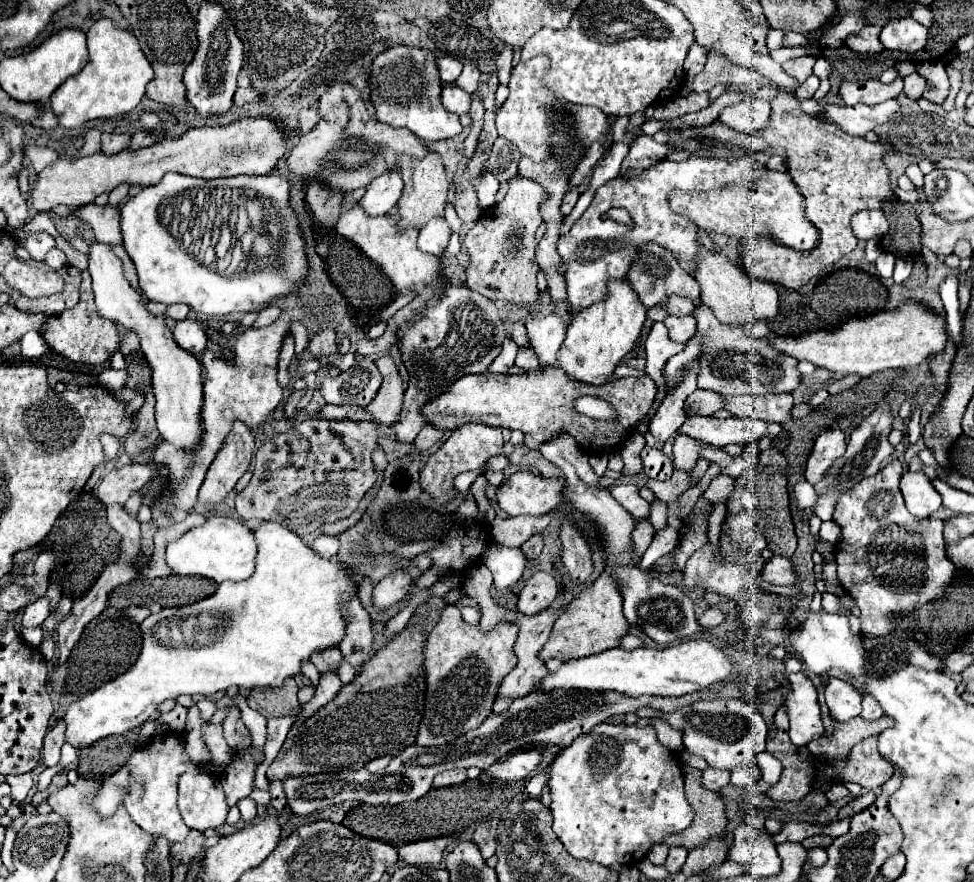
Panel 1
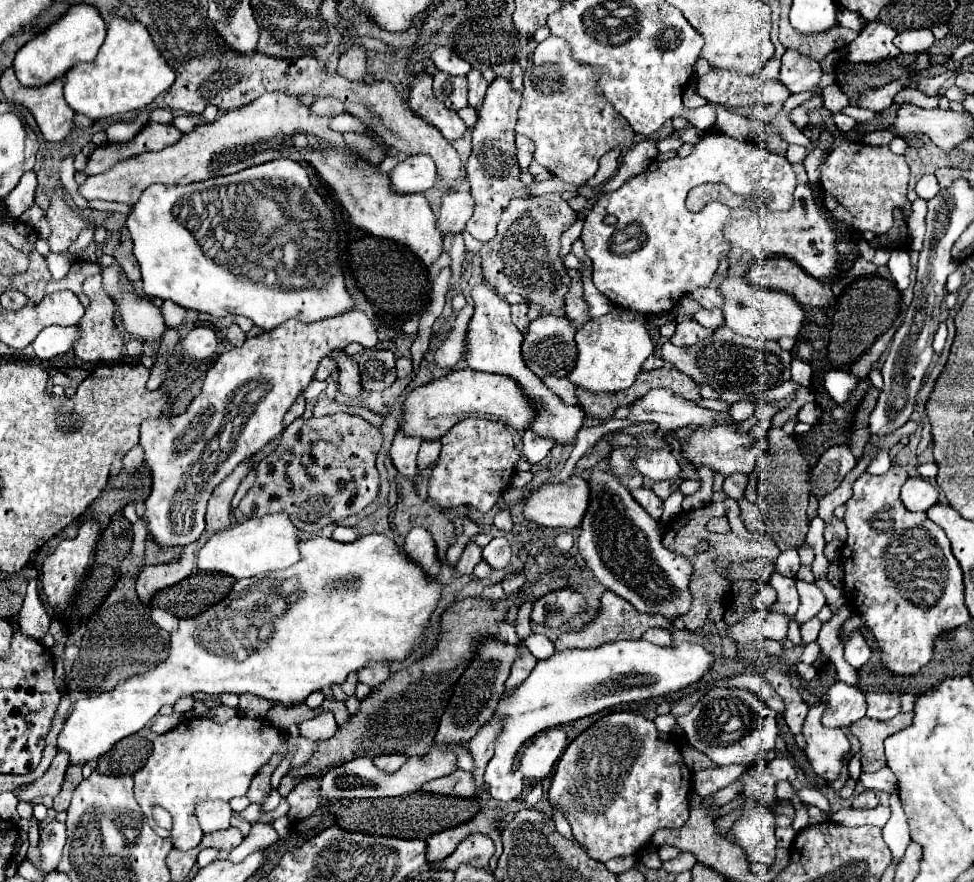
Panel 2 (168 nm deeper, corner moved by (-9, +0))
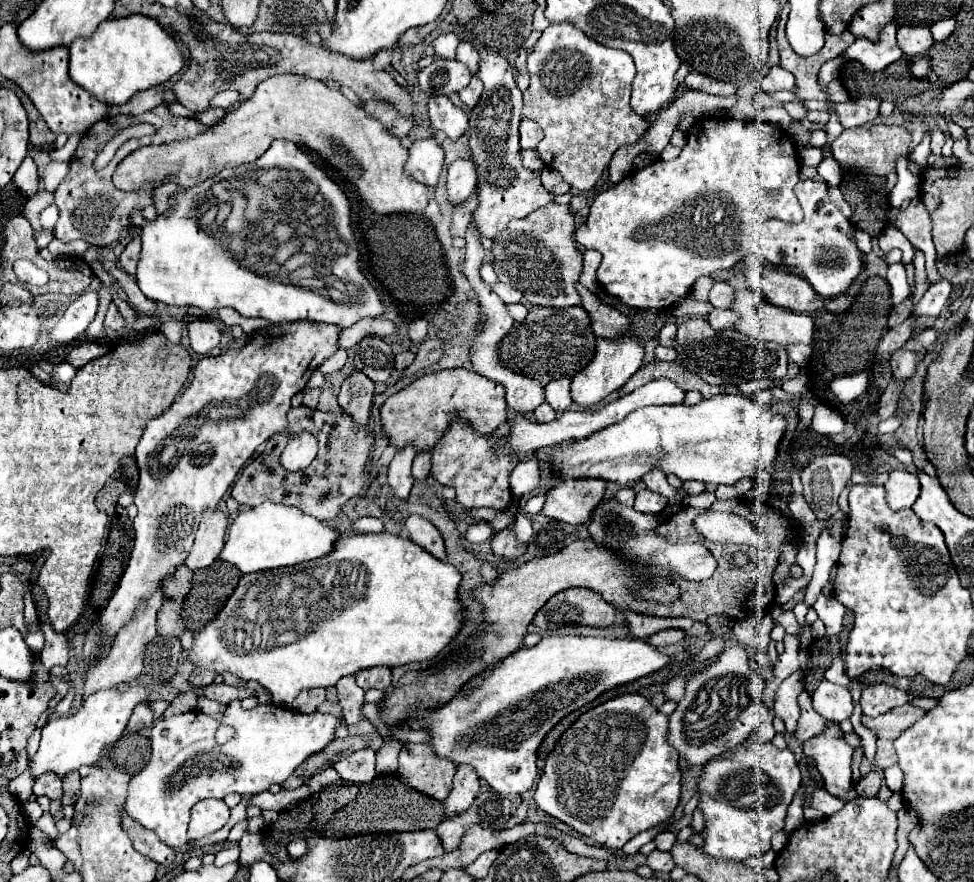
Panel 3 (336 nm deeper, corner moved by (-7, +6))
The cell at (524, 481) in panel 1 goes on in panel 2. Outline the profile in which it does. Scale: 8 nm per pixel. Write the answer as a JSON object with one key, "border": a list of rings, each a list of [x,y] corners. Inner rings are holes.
{"border":[[[570,475],[566,481],[560,483],[544,483],[538,489],[534,489],[526,499],[522,513],[528,521],[534,521],[542,527],[554,527],[554,529],[572,529],[578,527],[588,507],[588,483],[580,475]]]}

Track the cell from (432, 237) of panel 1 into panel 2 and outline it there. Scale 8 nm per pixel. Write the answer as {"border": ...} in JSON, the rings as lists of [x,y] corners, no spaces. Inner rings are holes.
{"border":[[[450,189],[442,195],[442,207],[440,217],[436,221],[436,227],[442,235],[458,235],[464,231],[466,221],[472,215],[474,201],[470,197],[470,191],[466,189]]]}

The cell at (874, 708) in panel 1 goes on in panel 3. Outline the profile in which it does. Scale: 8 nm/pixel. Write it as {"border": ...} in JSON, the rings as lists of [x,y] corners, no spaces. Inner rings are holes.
{"border":[[[880,683],[880,685],[868,685],[862,689],[860,705],[866,717],[878,717],[882,713],[888,713],[894,707],[902,707],[904,703],[910,703],[910,699],[912,697],[906,691]]]}

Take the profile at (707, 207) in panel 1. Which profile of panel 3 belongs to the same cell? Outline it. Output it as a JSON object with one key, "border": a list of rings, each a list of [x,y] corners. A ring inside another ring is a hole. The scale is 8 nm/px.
{"border":[[[800,181],[794,187],[794,193],[804,209],[804,221],[766,221],[758,233],[758,255],[762,255],[770,265],[798,269],[798,273],[814,287],[820,297],[832,299],[842,295],[862,271],[862,253],[856,247],[854,227],[842,215],[840,207],[830,201],[828,185],[824,181]]]}

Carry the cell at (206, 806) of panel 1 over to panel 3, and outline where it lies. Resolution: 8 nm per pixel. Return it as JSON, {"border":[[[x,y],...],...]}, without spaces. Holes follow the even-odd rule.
{"border":[[[204,799],[198,801],[192,807],[192,819],[188,825],[188,837],[200,839],[214,831],[218,831],[222,825],[226,825],[230,819],[230,809],[222,799]]]}

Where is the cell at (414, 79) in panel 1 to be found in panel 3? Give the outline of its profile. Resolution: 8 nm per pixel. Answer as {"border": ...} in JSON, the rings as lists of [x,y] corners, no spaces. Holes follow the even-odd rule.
{"border":[[[430,97],[428,101],[428,117],[436,131],[442,131],[448,139],[460,139],[468,131],[468,113],[448,97]]]}

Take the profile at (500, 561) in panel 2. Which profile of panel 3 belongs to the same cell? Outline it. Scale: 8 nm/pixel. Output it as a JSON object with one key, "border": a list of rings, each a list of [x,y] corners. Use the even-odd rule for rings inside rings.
{"border":[[[480,521],[480,523],[472,523],[472,525],[466,529],[464,539],[470,541],[470,543],[482,543],[482,541],[492,539],[492,535],[494,535],[494,529],[490,527],[490,523]]]}

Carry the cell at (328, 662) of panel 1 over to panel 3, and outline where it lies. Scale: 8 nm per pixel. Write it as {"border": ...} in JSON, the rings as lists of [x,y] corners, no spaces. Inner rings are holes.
{"border":[[[342,677],[336,685],[338,689],[338,703],[342,707],[342,715],[346,725],[356,725],[364,719],[364,689],[360,689],[354,677]]]}

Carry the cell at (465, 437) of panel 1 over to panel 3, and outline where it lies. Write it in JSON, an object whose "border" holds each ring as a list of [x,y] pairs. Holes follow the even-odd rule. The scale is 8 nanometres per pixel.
{"border":[[[456,421],[450,425],[440,445],[432,449],[432,477],[456,491],[456,501],[462,507],[490,507],[496,511],[506,511],[512,505],[512,493],[508,485],[510,471],[516,467],[518,457],[496,455],[496,439],[506,435],[506,427],[500,427],[492,435],[480,435],[470,429],[468,423]]]}

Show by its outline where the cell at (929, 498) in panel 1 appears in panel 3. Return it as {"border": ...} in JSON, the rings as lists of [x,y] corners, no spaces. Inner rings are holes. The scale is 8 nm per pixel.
{"border":[[[892,471],[884,487],[888,493],[888,503],[894,511],[908,509],[920,493],[918,477],[910,471]]]}

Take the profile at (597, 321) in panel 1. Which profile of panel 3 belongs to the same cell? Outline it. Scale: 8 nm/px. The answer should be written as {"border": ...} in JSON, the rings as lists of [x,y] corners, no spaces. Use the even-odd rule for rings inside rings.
{"border":[[[630,335],[630,337],[620,337],[616,341],[610,339],[598,339],[596,341],[596,357],[592,359],[592,363],[582,369],[574,379],[572,379],[572,399],[574,403],[578,403],[580,407],[588,409],[592,405],[598,405],[600,401],[604,401],[610,393],[618,391],[642,365],[642,357],[644,357],[644,347]]]}

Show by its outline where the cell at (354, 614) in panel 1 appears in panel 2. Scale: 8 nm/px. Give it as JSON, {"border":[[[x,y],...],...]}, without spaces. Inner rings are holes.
{"border":[[[368,663],[366,667],[362,667],[362,671],[358,671],[358,681],[370,687],[378,687],[388,679],[388,675],[388,663]]]}

